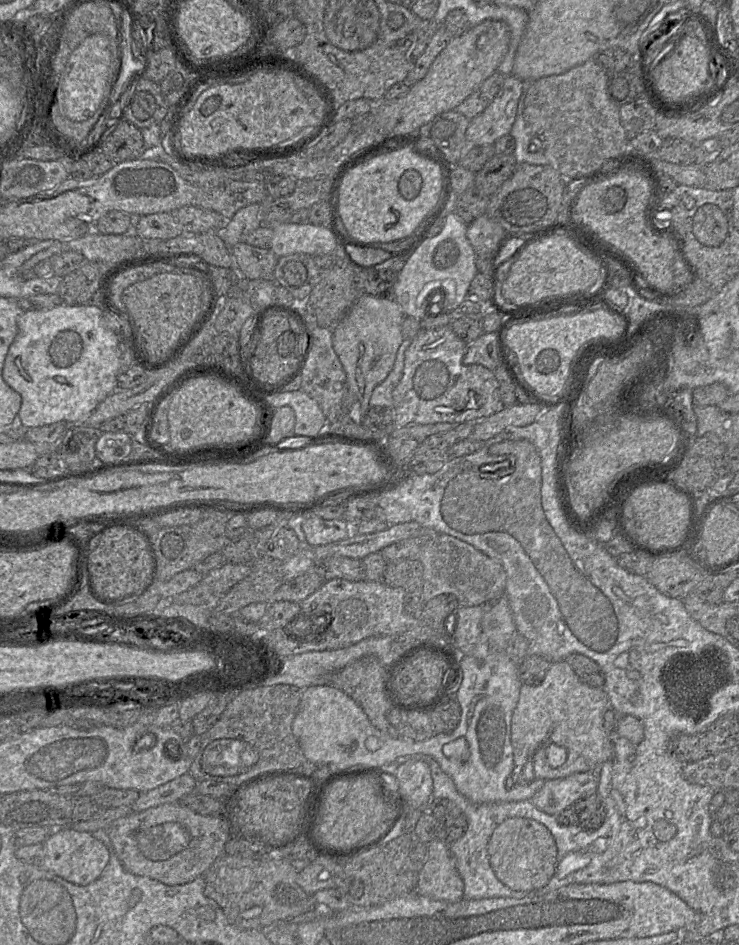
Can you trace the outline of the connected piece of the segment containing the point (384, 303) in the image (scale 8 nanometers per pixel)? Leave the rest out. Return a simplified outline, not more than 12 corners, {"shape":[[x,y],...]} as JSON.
{"shape":[[363,295],[332,330],[361,424],[394,366],[404,314]]}

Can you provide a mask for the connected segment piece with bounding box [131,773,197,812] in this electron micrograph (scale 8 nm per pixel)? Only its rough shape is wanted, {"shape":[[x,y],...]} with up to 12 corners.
{"shape":[[183,774],[140,793],[131,810],[141,812],[179,802],[195,791],[197,781]]}

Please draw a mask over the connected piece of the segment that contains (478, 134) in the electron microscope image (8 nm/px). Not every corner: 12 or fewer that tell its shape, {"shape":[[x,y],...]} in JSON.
{"shape":[[506,75],[499,93],[466,131],[468,146],[510,133],[523,82]]}

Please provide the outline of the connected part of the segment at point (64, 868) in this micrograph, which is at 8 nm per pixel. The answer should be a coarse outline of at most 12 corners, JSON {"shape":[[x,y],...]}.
{"shape":[[53,830],[41,866],[76,885],[97,879],[109,849],[92,833]]}

